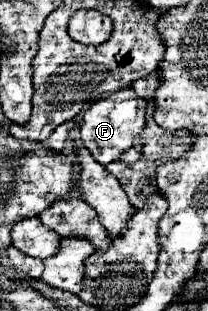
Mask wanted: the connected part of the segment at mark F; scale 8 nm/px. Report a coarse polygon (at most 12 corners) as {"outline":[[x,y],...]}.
{"outline":[[133,88],[95,102],[81,140],[107,166],[145,128],[147,100]]}

